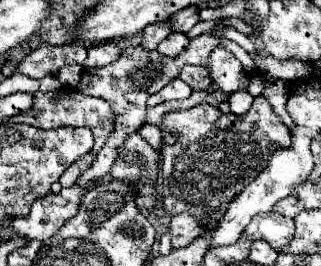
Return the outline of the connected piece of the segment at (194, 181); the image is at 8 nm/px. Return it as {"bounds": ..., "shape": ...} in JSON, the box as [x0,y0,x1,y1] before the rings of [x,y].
{"bounds":[162,96,292,230],"shape":[[[258,96],[252,108],[236,116],[224,114],[216,106],[202,102],[188,110],[172,110],[162,118],[162,128],[176,136],[174,144],[162,140],[162,210],[168,216],[178,212],[194,214],[210,230],[222,218],[228,208],[228,200],[242,192],[264,166],[274,152],[290,148],[292,134],[282,120],[272,112],[268,100]]]}

